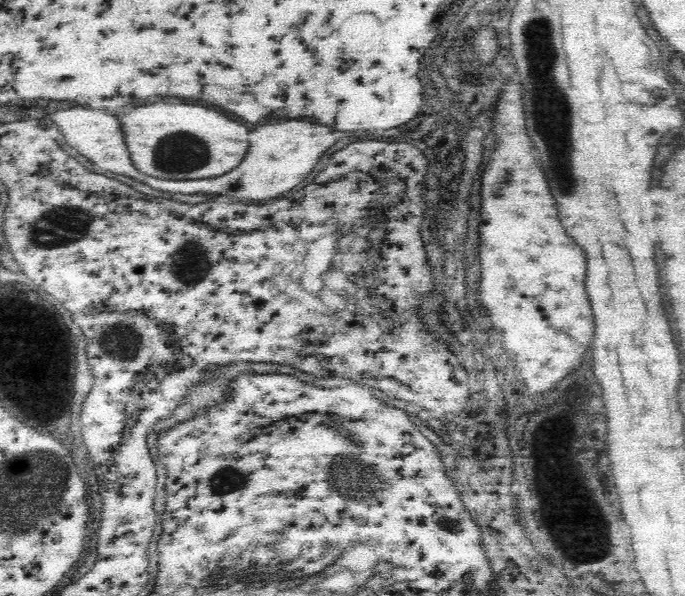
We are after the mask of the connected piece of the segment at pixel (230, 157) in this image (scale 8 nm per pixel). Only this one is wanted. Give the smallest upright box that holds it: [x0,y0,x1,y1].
[120,104,248,180]

